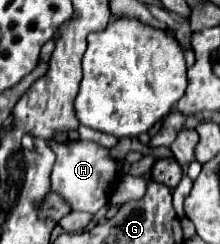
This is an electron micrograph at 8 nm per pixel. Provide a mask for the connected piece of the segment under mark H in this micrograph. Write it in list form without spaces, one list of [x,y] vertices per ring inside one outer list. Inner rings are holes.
[[[53,141],[53,151],[57,155],[51,173],[53,193],[59,193],[75,211],[97,213],[101,207],[105,207],[113,183],[117,181],[117,163],[109,157],[109,151],[93,141],[71,141],[67,145]]]

